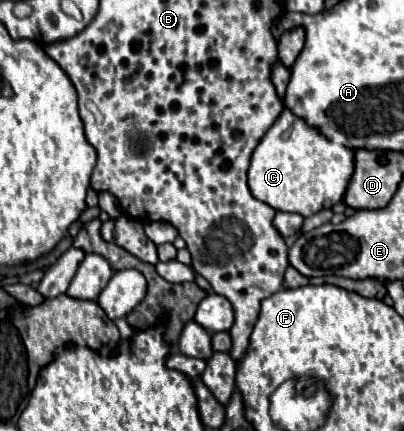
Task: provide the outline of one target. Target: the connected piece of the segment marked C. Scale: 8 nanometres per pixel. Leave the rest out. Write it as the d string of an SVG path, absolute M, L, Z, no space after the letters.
M284 108L276 124L264 134L250 158L248 188L252 196L274 210L312 216L322 208L342 202L344 188L352 178L352 152L342 144L324 140L316 128L308 128L304 120L292 116Z

